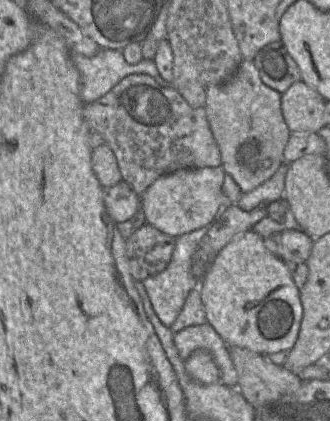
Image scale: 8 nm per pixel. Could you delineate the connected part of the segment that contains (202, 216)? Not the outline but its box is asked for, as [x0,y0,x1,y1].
[141,165,225,238]

